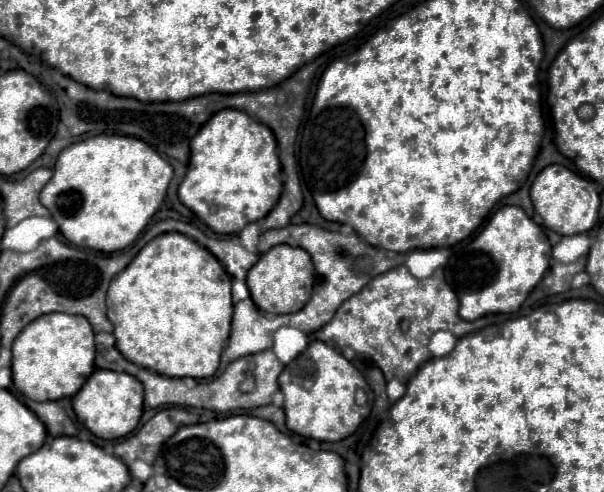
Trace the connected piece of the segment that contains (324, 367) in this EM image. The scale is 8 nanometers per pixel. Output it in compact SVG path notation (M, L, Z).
M320 340L310 342L310 346L284 368L278 382L280 390L284 392L286 426L305 439L338 442L342 438L348 438L372 410L372 402L368 402L366 406L356 404L356 390L362 388L370 396L370 386L366 384L364 376L336 348Z

